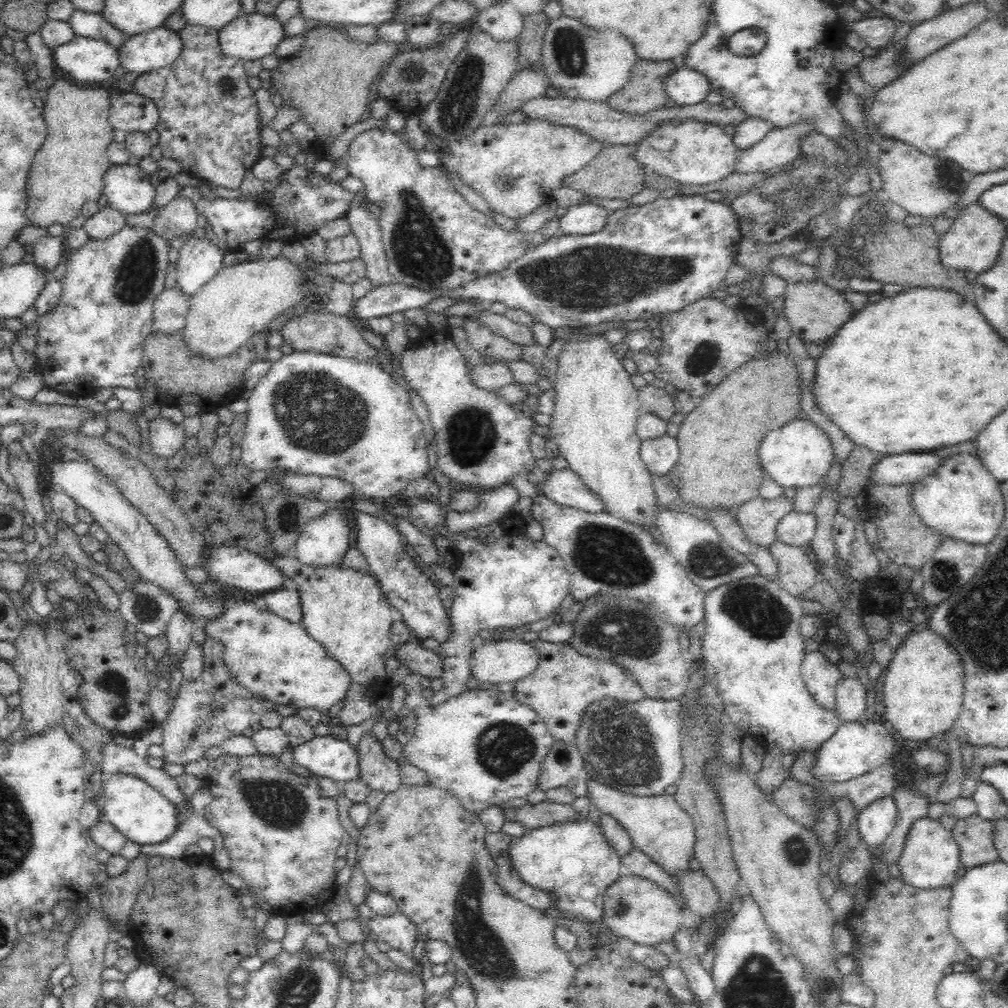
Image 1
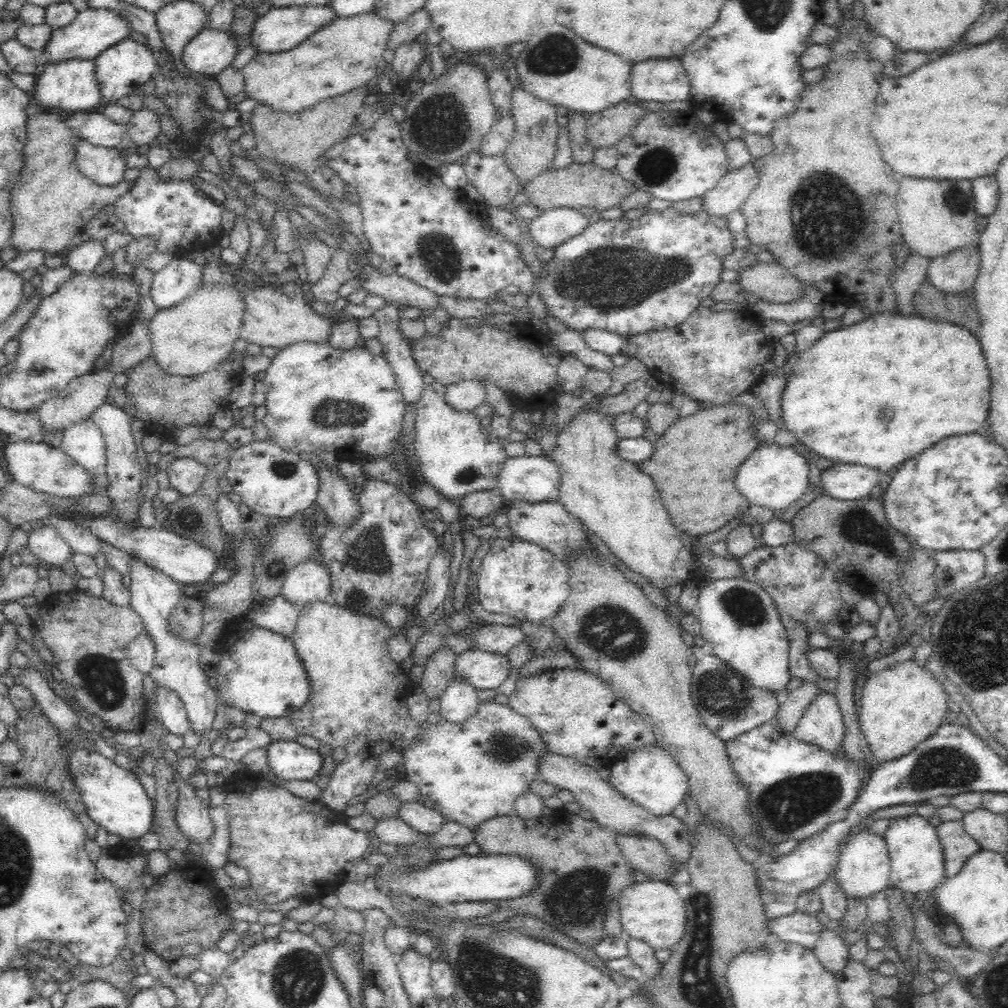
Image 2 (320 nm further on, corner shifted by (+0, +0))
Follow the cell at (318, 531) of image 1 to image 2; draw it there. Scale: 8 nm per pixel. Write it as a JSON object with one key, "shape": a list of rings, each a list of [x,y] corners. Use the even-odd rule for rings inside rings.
{"shape":[[[315,556],[292,569],[284,579],[281,595],[301,608],[309,602],[330,602],[331,578]]]}

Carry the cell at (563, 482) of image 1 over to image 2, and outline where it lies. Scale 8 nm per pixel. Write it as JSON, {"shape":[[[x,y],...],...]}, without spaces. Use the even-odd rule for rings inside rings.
{"shape":[[[524,454],[504,460],[495,491],[507,502],[554,502],[558,499],[560,484],[558,467],[551,458]]]}

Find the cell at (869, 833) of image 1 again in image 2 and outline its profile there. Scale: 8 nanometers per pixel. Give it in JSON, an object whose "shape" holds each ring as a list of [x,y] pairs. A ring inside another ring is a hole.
{"shape":[[[860,828],[854,835],[848,838],[842,846],[842,852],[832,878],[842,888],[847,900],[863,900],[870,898],[872,894],[878,894],[890,887],[889,874],[891,861],[883,836],[877,836],[868,830]]]}

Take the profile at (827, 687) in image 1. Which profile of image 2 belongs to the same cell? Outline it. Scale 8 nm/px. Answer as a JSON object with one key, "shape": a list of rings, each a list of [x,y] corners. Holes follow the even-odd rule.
{"shape":[[[820,693],[804,711],[793,735],[834,756],[844,736],[844,721],[835,695]]]}

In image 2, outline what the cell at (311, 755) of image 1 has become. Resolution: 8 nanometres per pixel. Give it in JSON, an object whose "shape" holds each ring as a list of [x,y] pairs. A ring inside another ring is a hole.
{"shape":[[[271,741],[264,753],[274,778],[282,780],[310,780],[323,762],[318,749],[304,748],[296,741]]]}

